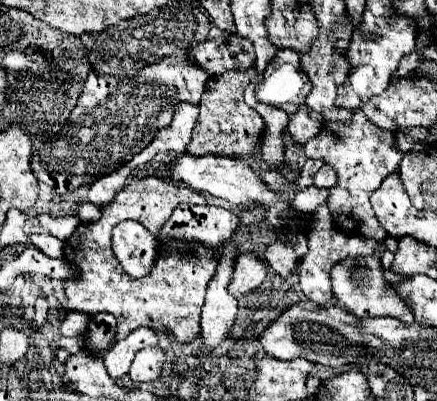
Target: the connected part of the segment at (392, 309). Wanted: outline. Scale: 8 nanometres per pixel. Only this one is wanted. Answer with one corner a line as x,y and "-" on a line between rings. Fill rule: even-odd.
361,256
361,258
347,258
333,266
331,270
331,282
333,282
333,294
339,300
339,304
355,314
357,318
375,318
375,316
389,316
397,318
403,324
413,322
413,312
405,302
397,296
397,292
389,286
389,282
383,278
383,268
379,262
379,256

